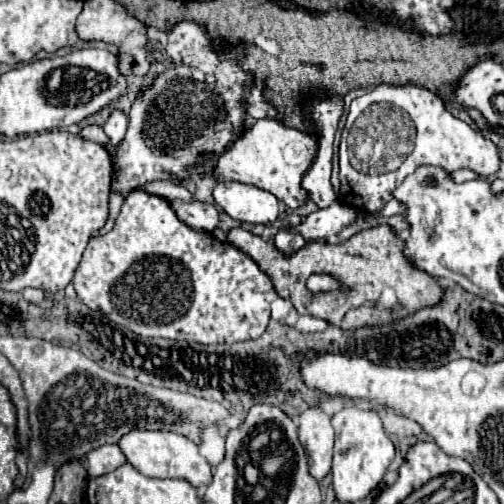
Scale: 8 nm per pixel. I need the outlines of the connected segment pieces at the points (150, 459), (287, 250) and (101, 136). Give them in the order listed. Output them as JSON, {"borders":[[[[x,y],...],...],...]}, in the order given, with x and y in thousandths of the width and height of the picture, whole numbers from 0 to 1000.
{"borders":[[[[264,851],[248,859],[236,871],[236,891],[244,895],[248,911],[284,942],[292,946],[315,946],[315,950],[367,950],[383,966],[407,958],[415,962],[419,954],[419,923],[411,911],[395,903],[395,891],[383,875],[375,875],[363,863],[339,859],[339,855],[288,855],[288,851]]],[[[558,454],[550,466],[546,466],[546,490],[565,502],[565,506],[577,506],[585,498],[593,498],[609,478],[597,470],[597,466],[581,466],[573,462],[569,454]]],[[[173,248],[153,268],[161,276],[173,276],[173,280],[185,280],[185,284],[196,284],[196,288],[212,288],[212,272],[208,272],[208,260],[204,260],[200,248]]]]}

